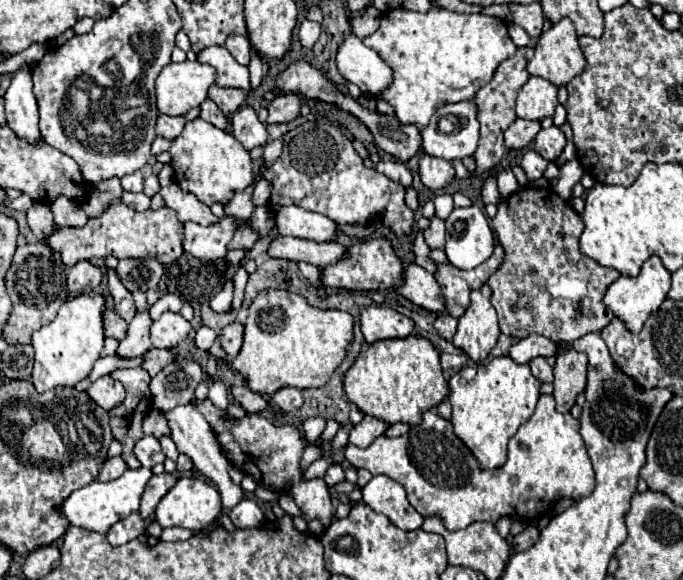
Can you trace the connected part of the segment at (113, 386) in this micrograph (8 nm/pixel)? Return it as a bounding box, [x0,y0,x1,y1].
[87,376,125,410]

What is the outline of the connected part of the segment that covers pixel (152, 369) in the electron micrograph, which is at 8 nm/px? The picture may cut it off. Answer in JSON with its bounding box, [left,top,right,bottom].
[143,348,175,376]

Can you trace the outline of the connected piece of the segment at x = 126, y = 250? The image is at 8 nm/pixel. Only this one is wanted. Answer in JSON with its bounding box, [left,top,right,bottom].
[43,202,183,266]

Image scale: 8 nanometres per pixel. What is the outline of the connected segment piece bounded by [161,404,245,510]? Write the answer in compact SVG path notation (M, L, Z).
M185 404L181 408L173 408L173 412L161 412L169 424L169 430L171 430L171 440L175 442L177 450L187 454L195 466L195 470L199 470L205 478L209 478L211 482L217 484L219 488L219 494L221 494L221 500L223 500L223 508L225 510L231 510L245 494L241 490L241 486L235 486L227 474L229 470L229 460L225 458L225 452L221 450L211 426L207 424L207 420L203 418L201 412L195 410L195 406L191 404Z

